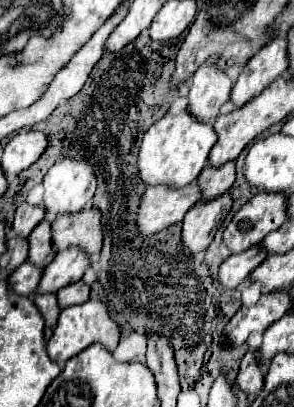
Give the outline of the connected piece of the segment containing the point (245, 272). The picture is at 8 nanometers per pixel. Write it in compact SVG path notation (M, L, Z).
M255 244L239 254L231 254L221 264L217 282L221 282L225 288L237 288L265 258L267 258L267 252L261 248L261 244Z

